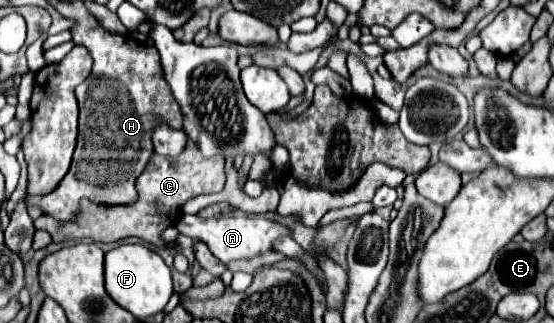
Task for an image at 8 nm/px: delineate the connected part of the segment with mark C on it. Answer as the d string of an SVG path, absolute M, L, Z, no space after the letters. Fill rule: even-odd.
M188 141L186 149L180 157L168 159L168 157L160 157L156 153L152 155L144 173L136 181L136 189L138 189L140 197L134 205L98 207L98 205L92 205L90 201L84 201L82 203L82 217L78 223L60 223L52 217L40 215L38 219L34 219L34 227L48 231L52 241L56 241L56 243L62 243L64 239L80 239L80 237L88 237L92 241L102 241L102 243L104 241L112 243L112 241L136 235L144 241L150 241L156 247L170 247L170 243L166 243L162 239L162 231L166 227L170 227L170 223L176 223L180 219L182 205L196 195L222 191L224 183L226 183L224 157L216 155L212 159L204 159L200 155L198 147L192 141Z

